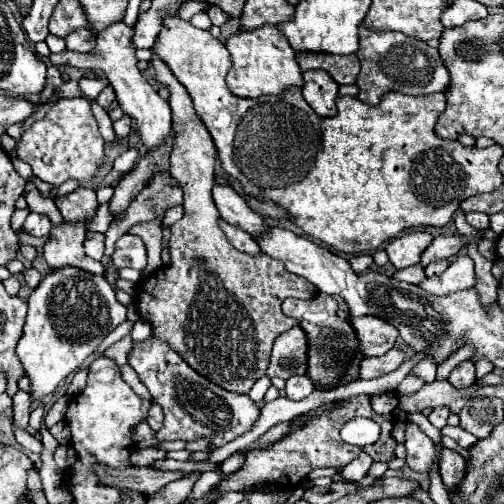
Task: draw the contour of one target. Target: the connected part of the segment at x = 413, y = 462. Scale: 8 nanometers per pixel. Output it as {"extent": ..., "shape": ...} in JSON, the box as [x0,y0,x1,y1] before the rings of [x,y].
{"extent":[405,420,435,472],"shape":[[[407,420],[407,428],[405,428],[405,448],[407,448],[407,458],[405,462],[417,470],[417,472],[429,472],[431,464],[435,460],[435,446],[433,442],[421,432],[421,428]]]}

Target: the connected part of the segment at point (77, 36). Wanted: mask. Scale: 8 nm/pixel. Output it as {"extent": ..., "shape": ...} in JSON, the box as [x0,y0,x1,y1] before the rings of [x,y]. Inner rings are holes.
{"extent":[65,28,95,52],"shape":[[[79,28],[65,38],[65,44],[67,44],[67,50],[73,50],[73,52],[91,52],[95,48],[95,34],[85,28]]]}

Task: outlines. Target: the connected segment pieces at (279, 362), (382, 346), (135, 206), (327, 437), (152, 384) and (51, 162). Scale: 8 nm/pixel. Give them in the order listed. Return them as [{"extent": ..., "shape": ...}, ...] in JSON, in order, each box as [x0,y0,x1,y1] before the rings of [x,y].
[{"extent":[266,326,307,378],"shape":[[[301,326],[283,332],[273,346],[271,364],[266,375],[269,378],[291,378],[295,374],[307,374],[307,336]]]},{"extent":[351,316,399,356],"shape":[[[377,316],[351,318],[351,326],[359,338],[359,350],[363,356],[383,356],[389,352],[399,336],[399,332]]]},{"extent":[101,174,183,267],"shape":[[[157,174],[139,194],[137,198],[131,202],[131,206],[125,210],[121,220],[115,220],[109,230],[107,230],[107,238],[105,238],[105,252],[101,259],[104,267],[107,266],[113,254],[113,246],[115,240],[125,234],[133,224],[137,222],[145,222],[145,220],[153,220],[153,218],[163,218],[165,210],[169,210],[175,204],[183,202],[183,190],[181,188],[173,188],[169,186],[171,174]]]},{"extent":[219,396,397,492],"shape":[[[355,396],[355,398],[349,398],[341,404],[339,410],[331,410],[331,412],[325,412],[323,416],[311,420],[305,424],[305,428],[297,430],[297,432],[291,432],[287,434],[285,438],[281,438],[279,442],[271,444],[269,448],[263,448],[263,450],[255,450],[255,452],[249,452],[247,458],[245,458],[245,464],[239,472],[227,476],[227,480],[223,480],[219,484],[219,490],[221,492],[229,492],[229,490],[243,490],[243,488],[251,488],[251,486],[259,486],[263,482],[273,482],[277,484],[281,490],[285,488],[297,488],[297,484],[301,484],[307,474],[313,470],[313,468],[321,468],[321,466],[347,466],[351,460],[357,458],[357,454],[361,452],[359,446],[351,446],[347,442],[341,440],[339,436],[339,430],[343,428],[343,424],[347,420],[353,420],[357,416],[365,416],[365,418],[371,418],[375,422],[381,424],[381,438],[367,446],[367,454],[373,458],[373,460],[379,460],[379,462],[391,462],[395,458],[395,446],[397,442],[391,438],[391,428],[393,428],[393,414],[375,414],[371,410],[371,396]]]},{"extent":[129,338,261,448],"shape":[[[145,338],[143,342],[133,342],[129,352],[129,364],[137,372],[139,380],[147,386],[153,402],[163,408],[165,422],[157,438],[163,440],[207,440],[211,448],[219,448],[241,434],[249,432],[257,422],[261,410],[257,404],[243,394],[227,392],[217,384],[209,382],[205,376],[197,374],[167,342],[159,338]]]},{"extent":[17,98,105,184],"shape":[[[85,98],[59,100],[51,106],[45,118],[27,128],[17,142],[17,156],[33,168],[33,174],[47,184],[63,184],[69,178],[85,184],[99,170],[105,156],[105,142],[97,130],[91,104]]]}]

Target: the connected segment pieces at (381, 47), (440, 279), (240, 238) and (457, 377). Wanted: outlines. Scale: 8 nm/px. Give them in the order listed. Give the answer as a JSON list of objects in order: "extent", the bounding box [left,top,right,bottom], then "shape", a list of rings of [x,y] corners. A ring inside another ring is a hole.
[{"extent":[355,24,449,104],"shape":[[[361,24],[359,28],[359,50],[355,52],[361,62],[361,72],[357,78],[359,100],[365,104],[379,104],[381,96],[387,92],[403,94],[433,94],[447,88],[449,74],[443,66],[439,52],[427,42],[399,34],[399,32],[373,32]]]},{"extent":[421,256,477,294],"shape":[[[457,256],[449,268],[437,276],[437,278],[427,278],[421,288],[427,290],[429,294],[449,294],[449,292],[457,292],[457,290],[465,290],[475,286],[477,276],[475,276],[475,268],[473,268],[473,260],[469,256]]]},{"extent":[219,218,263,254],"shape":[[[219,218],[219,228],[225,232],[225,236],[229,238],[229,242],[231,242],[237,250],[241,250],[241,252],[245,252],[245,254],[263,254],[261,248],[259,248],[259,244],[257,244],[247,232],[243,232],[243,230],[227,224],[227,222],[221,220],[221,218]]]},{"extent":[449,360,475,390],"shape":[[[471,360],[461,362],[461,364],[451,372],[449,382],[451,382],[451,386],[457,386],[457,390],[475,384],[475,364],[473,364]]]}]

